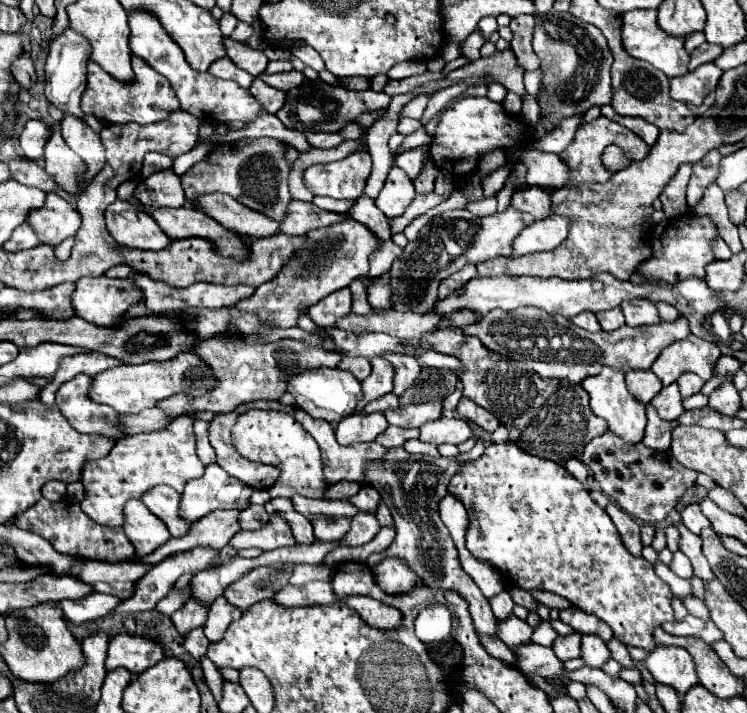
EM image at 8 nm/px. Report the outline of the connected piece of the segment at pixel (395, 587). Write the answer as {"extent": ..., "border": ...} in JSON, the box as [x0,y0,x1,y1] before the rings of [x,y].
{"extent":[372,559,416,595],"border":[[[384,559],[378,567],[372,569],[376,583],[386,595],[406,595],[416,585],[416,575],[410,575],[408,567],[400,563],[400,559]]]}

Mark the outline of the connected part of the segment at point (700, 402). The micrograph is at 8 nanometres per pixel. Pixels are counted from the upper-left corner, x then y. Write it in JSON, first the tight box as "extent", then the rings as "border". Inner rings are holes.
{"extent":[682,393,708,411],"border":[[[696,393],[696,395],[692,395],[692,397],[688,397],[688,399],[682,401],[684,409],[688,409],[688,411],[690,409],[702,409],[706,403],[708,403],[708,399],[702,393]]]}

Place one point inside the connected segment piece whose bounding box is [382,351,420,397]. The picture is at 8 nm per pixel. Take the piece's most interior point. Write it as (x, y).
(406, 369)

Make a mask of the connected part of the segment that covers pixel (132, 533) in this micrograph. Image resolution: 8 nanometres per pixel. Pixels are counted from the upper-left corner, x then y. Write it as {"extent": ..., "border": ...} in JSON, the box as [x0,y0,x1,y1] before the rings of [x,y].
{"extent":[122,499,170,557],"border":[[[130,499],[124,505],[124,517],[126,519],[122,529],[130,543],[136,547],[136,557],[152,553],[156,547],[170,539],[164,523],[160,523],[160,519],[156,519],[156,515],[152,515],[138,499]]]}

